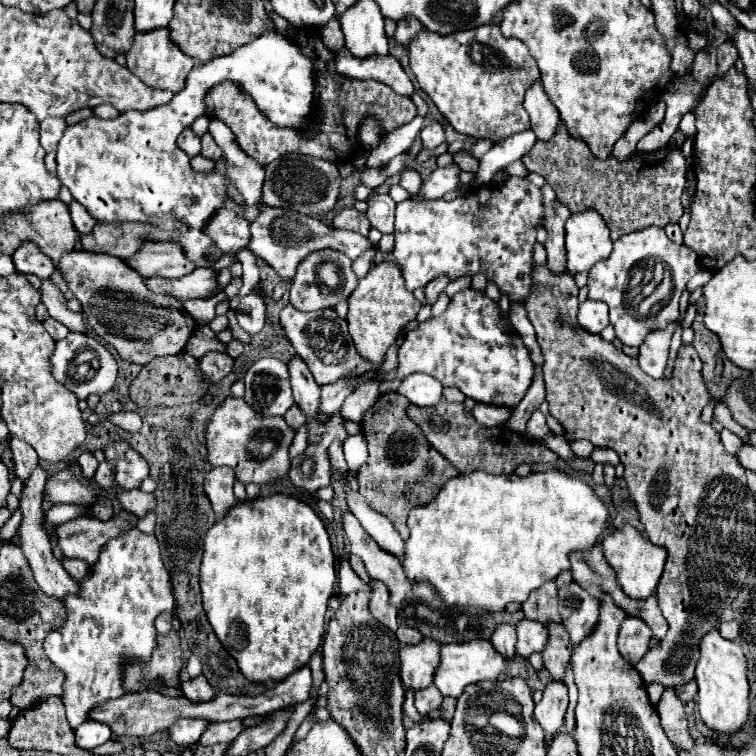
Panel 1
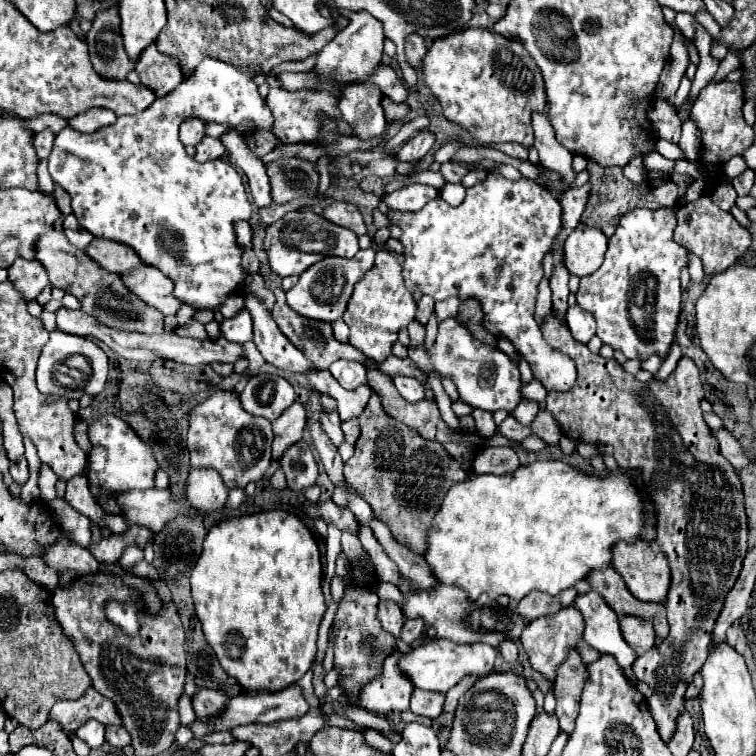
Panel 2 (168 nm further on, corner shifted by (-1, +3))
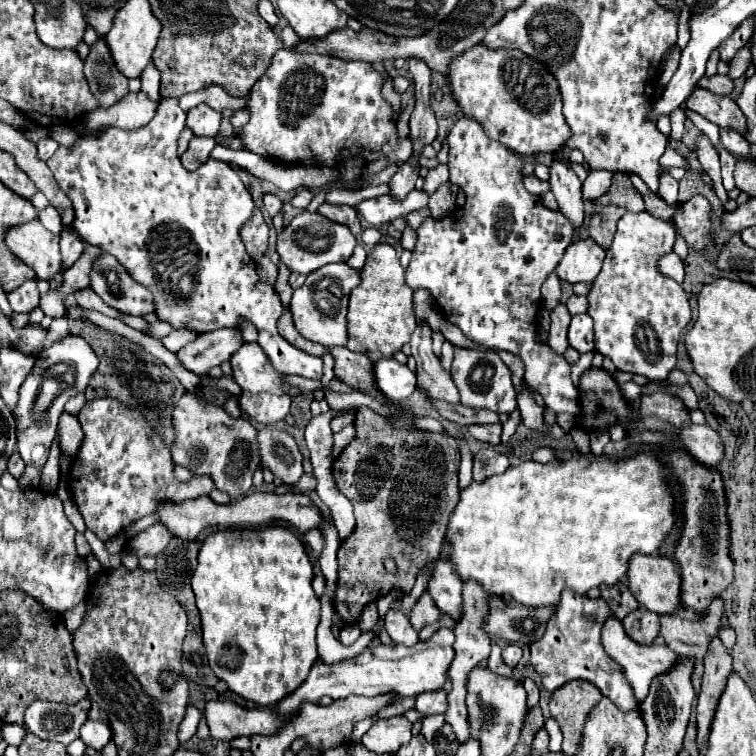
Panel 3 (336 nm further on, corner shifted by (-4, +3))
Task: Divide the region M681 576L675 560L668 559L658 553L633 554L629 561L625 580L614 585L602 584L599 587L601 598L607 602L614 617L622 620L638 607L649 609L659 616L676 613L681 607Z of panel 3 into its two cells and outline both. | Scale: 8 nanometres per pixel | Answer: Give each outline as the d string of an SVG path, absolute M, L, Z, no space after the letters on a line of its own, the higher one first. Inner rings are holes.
M658 553L633 554L628 564L625 581L628 582L629 590L639 602L639 606L649 609L659 616L676 613L681 607L681 576L675 560Z
M625 580L615 582L614 585L602 584L599 590L601 598L607 602L614 617L619 620L627 617L629 613L634 613L640 607Z

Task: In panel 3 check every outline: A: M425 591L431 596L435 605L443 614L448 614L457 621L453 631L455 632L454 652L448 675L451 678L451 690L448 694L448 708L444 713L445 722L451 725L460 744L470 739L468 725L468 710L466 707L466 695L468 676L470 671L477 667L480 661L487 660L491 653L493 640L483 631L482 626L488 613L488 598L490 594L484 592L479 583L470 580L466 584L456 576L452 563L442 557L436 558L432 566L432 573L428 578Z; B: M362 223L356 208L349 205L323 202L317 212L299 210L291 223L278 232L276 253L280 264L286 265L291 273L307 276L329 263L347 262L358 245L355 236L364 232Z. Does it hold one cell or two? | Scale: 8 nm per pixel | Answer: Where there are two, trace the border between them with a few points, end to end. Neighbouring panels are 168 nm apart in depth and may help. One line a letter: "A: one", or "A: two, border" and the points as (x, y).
A: two, border (464, 584), (461, 590), (461, 616), (457, 621)
B: two, border (317, 212), (330, 220), (343, 224), (354, 236)

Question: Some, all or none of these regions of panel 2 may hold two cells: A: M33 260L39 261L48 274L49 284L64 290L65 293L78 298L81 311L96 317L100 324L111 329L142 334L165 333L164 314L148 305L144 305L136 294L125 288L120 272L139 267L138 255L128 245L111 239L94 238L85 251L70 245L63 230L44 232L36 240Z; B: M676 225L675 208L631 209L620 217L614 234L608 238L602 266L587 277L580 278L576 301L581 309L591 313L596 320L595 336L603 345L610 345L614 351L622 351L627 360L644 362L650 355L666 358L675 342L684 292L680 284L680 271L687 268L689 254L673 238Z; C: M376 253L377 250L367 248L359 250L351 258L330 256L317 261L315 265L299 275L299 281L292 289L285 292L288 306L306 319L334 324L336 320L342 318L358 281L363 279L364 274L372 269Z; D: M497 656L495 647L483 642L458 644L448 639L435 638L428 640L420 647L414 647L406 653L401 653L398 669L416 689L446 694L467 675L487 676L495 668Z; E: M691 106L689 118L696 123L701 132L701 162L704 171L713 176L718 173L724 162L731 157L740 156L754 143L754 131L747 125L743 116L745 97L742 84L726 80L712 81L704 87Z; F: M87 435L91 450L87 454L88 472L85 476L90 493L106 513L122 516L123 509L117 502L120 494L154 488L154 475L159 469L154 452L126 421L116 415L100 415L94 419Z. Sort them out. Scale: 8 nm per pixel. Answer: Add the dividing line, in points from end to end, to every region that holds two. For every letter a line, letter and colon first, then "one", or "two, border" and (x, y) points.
A: two, border (85, 251), (100, 267), (118, 274)
B: one
C: one
D: one
E: one
F: one

